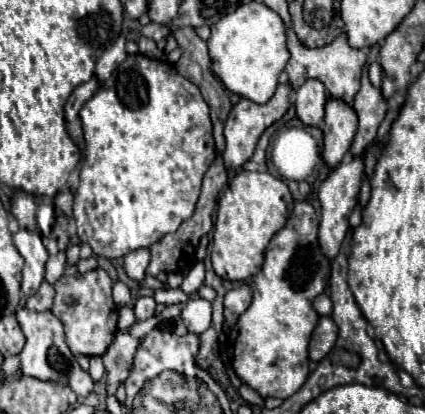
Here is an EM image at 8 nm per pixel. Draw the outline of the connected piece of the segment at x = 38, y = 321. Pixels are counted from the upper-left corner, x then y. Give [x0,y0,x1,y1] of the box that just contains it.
[17,308,93,396]

